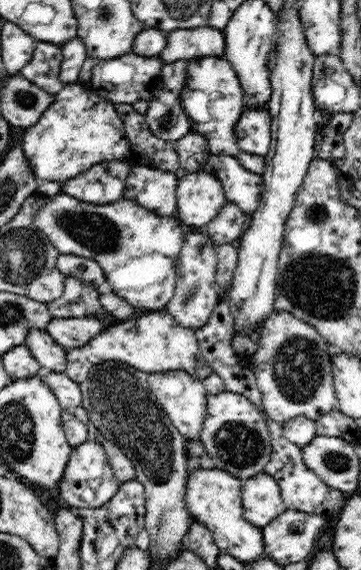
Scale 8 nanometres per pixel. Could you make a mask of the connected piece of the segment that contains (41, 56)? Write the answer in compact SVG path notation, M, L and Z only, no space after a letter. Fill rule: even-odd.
M38 42L32 59L20 70L19 74L31 80L49 94L61 92L65 84L59 79L62 63L61 46Z

